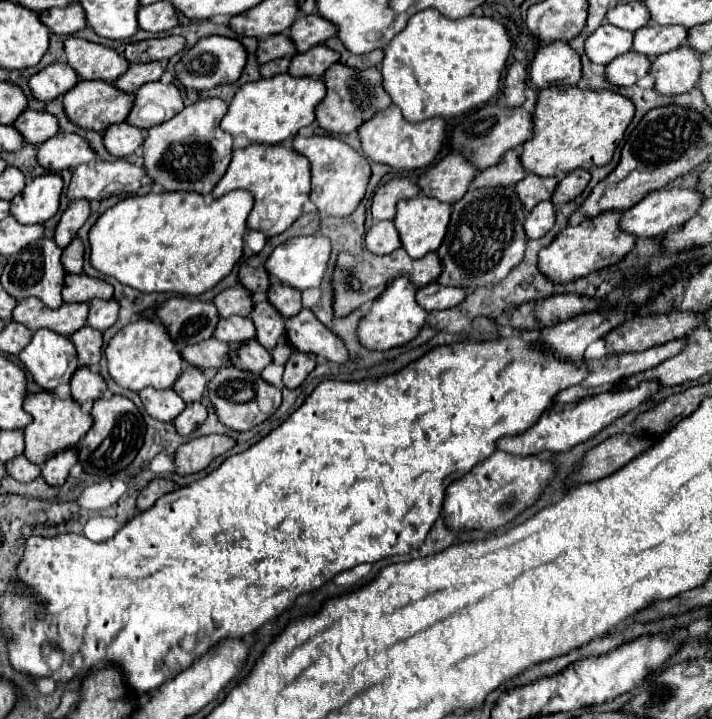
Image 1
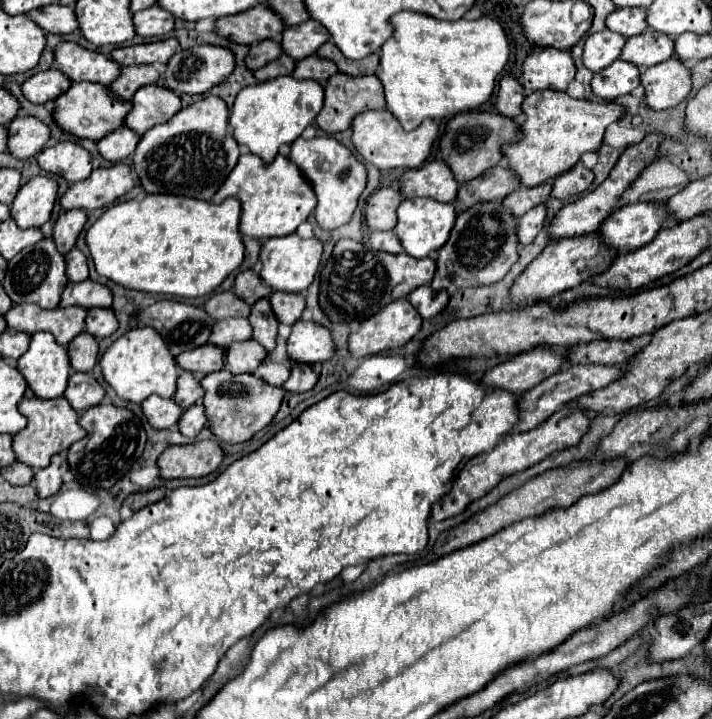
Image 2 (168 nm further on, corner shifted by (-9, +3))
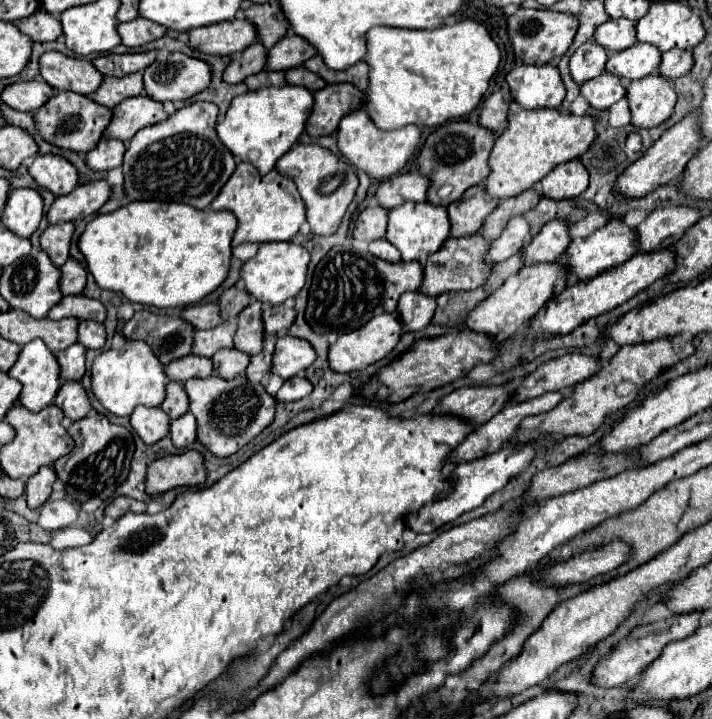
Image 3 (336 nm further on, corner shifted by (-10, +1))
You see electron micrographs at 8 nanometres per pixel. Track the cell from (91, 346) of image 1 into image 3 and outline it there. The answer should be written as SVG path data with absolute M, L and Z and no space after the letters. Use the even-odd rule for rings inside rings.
M76 342L70 348L56 354L62 364L62 380L80 380L86 372L86 348Z

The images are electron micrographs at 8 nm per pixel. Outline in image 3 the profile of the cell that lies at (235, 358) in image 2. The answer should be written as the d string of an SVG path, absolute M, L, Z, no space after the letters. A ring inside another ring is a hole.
M230 348L230 350L216 352L212 356L212 362L214 362L214 370L218 370L218 376L236 378L236 376L240 376L248 368L250 356L246 352Z

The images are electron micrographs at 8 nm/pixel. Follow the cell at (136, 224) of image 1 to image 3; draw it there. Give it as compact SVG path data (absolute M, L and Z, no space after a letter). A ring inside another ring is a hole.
M130 202L88 222L78 240L78 248L86 256L88 270L100 288L122 292L130 302L146 306L184 308L198 304L226 280L232 260L234 230L236 216L230 210L196 210L178 202Z

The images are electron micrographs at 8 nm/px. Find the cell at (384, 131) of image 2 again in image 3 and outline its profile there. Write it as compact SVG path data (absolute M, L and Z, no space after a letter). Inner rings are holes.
M364 108L350 112L346 118L342 118L338 128L338 148L340 152L360 170L364 170L368 176L384 180L392 174L400 172L406 162L416 154L420 144L420 128L418 126L406 126L394 132L384 132L376 128L376 124L370 120L368 112Z

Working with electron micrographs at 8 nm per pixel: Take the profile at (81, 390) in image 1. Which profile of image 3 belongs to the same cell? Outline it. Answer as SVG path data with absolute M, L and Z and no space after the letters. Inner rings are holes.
M64 382L58 396L54 398L54 404L62 406L66 418L70 420L80 420L92 410L88 392L82 382Z

